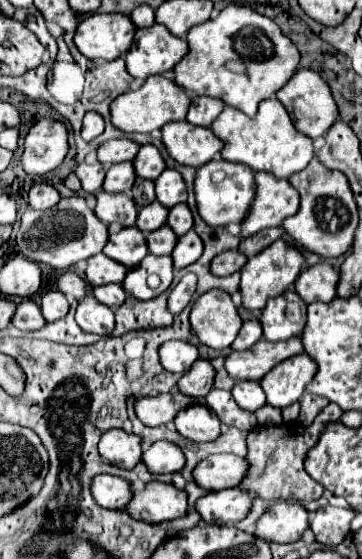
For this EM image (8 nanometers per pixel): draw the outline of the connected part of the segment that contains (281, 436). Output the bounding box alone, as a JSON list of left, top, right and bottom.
[238,403,344,501]

